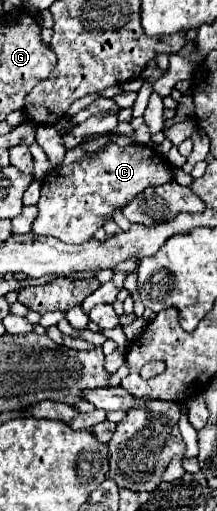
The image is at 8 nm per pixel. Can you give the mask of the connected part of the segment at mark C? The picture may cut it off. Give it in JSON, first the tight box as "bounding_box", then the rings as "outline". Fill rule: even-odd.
{"bounding_box":[32,143,174,243],"outline":[[[110,143],[102,151],[50,169],[42,183],[42,197],[38,201],[38,217],[32,231],[46,237],[56,237],[64,243],[84,243],[114,215],[114,209],[124,209],[138,193],[150,185],[164,185],[174,181],[174,169],[166,157],[144,145],[118,147]]]}

